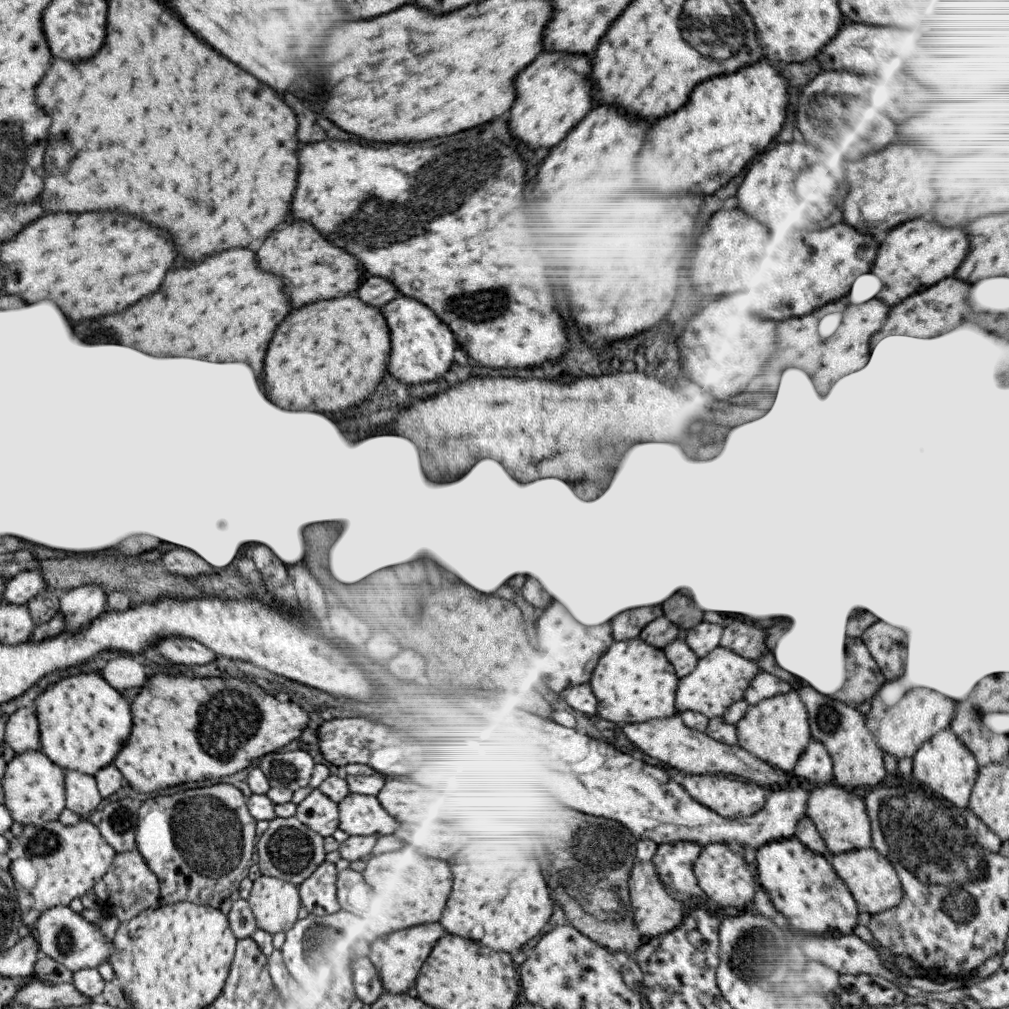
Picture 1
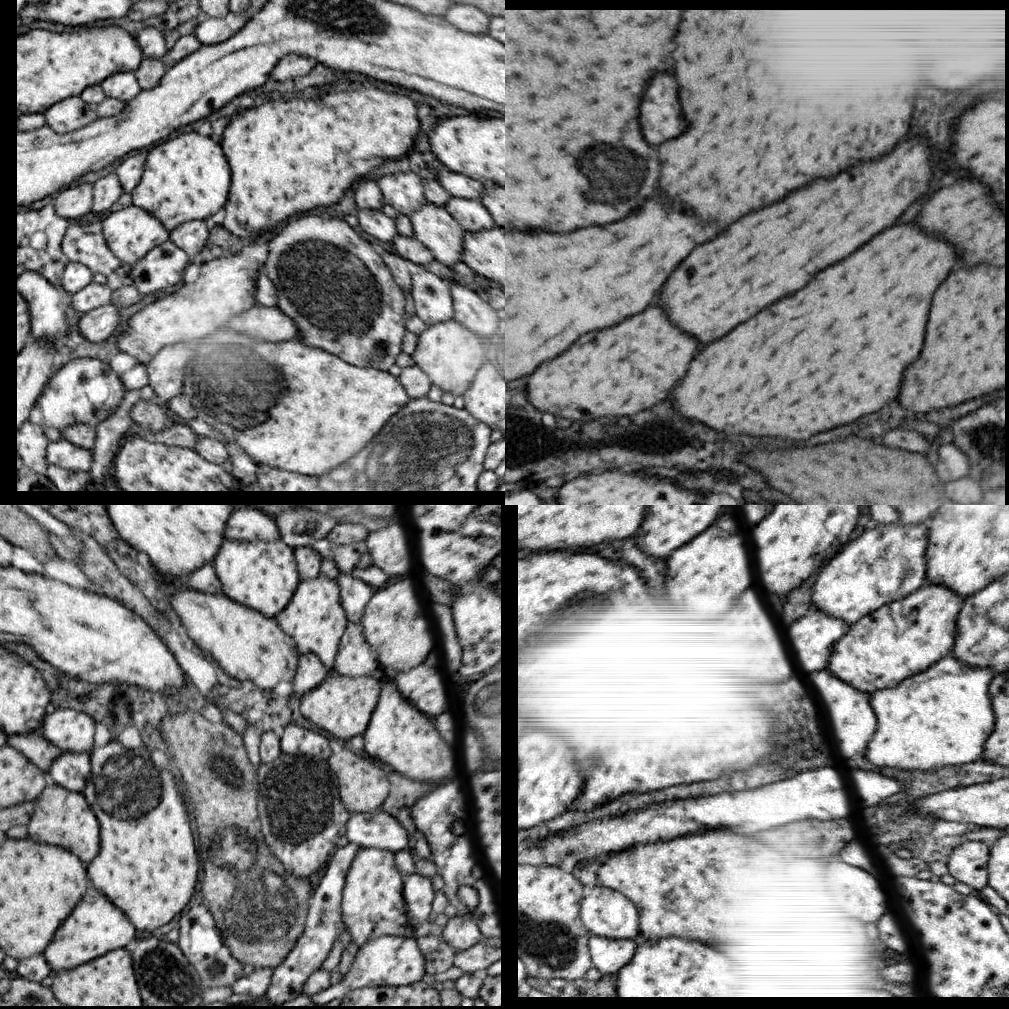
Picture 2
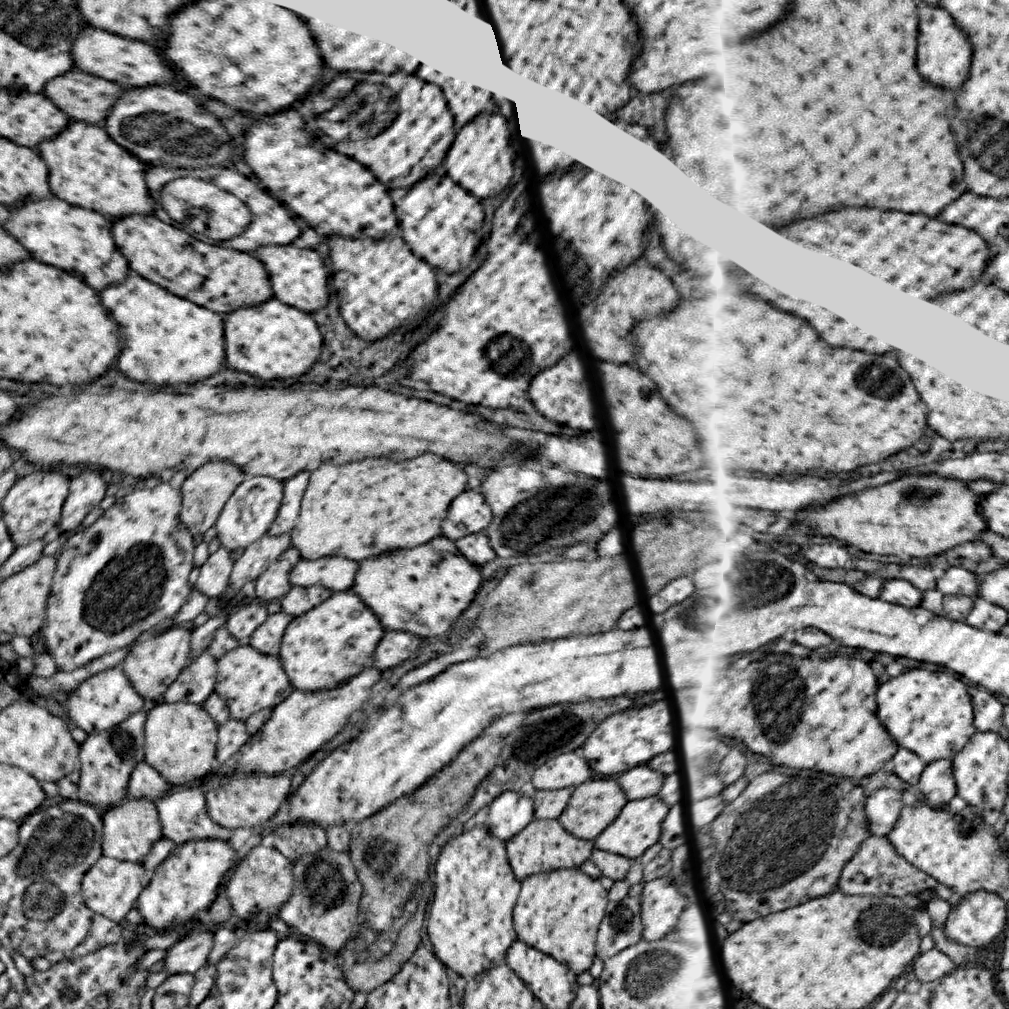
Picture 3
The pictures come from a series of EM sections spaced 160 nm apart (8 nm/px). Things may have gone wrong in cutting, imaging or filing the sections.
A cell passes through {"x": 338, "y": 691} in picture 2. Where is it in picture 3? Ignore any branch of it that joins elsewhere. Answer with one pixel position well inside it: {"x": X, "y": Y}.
{"x": 239, "y": 802}

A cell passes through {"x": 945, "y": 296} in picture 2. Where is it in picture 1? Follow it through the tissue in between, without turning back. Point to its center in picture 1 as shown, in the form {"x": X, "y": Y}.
{"x": 334, "y": 348}

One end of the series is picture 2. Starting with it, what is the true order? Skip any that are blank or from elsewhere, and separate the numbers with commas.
2, 3, 1

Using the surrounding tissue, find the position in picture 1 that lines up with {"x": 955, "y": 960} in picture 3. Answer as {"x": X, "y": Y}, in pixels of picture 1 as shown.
{"x": 76, "y": 974}

